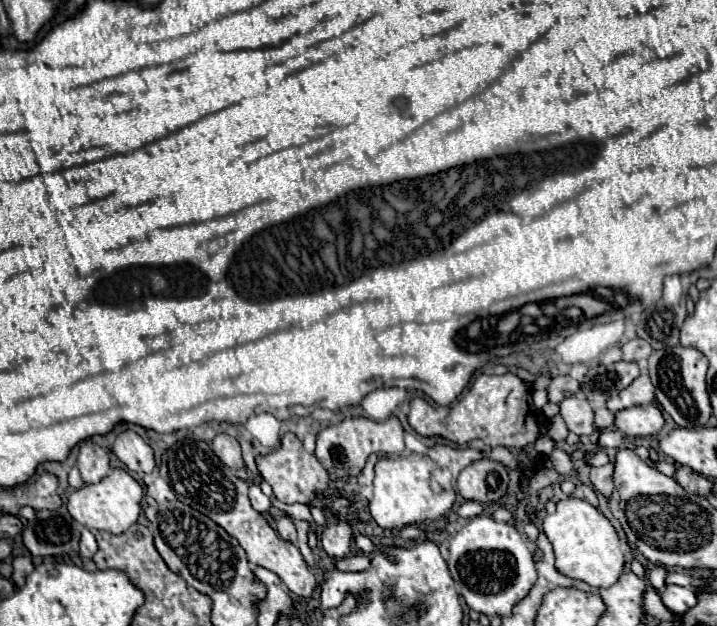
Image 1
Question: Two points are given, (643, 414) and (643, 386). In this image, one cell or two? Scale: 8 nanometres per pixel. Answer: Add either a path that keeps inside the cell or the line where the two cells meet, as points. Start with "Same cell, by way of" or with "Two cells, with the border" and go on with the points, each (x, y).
Two cells, with the border (613, 412), (621, 411), (622, 409), (629, 409), (630, 407), (637, 407), (638, 405), (649, 405), (656, 403)

